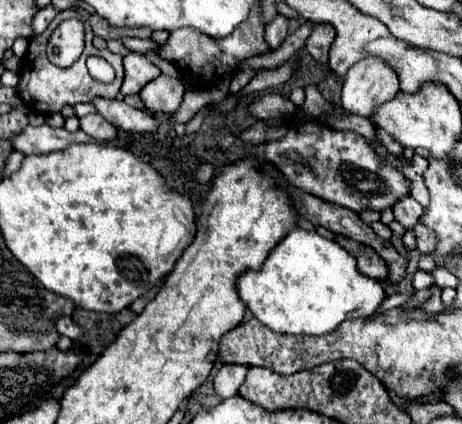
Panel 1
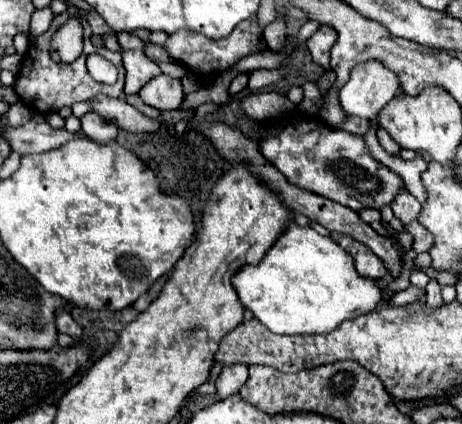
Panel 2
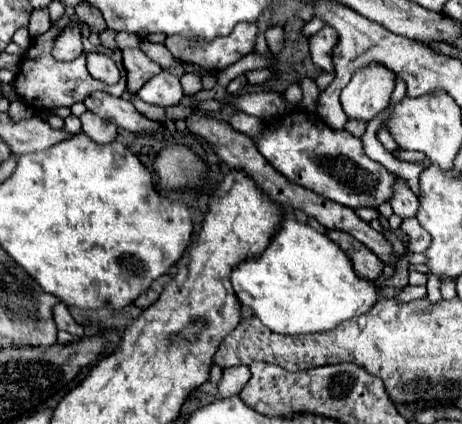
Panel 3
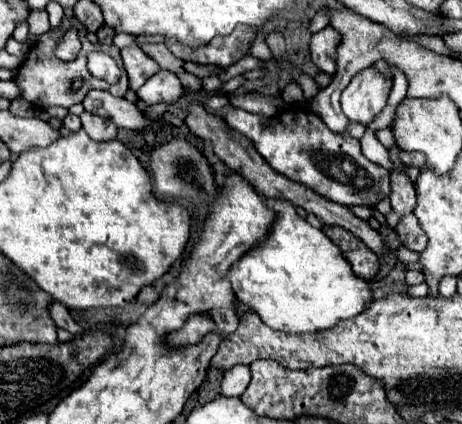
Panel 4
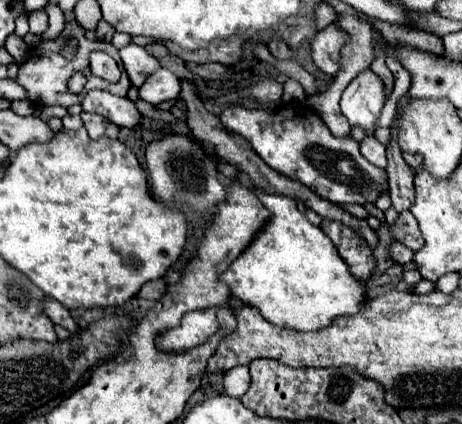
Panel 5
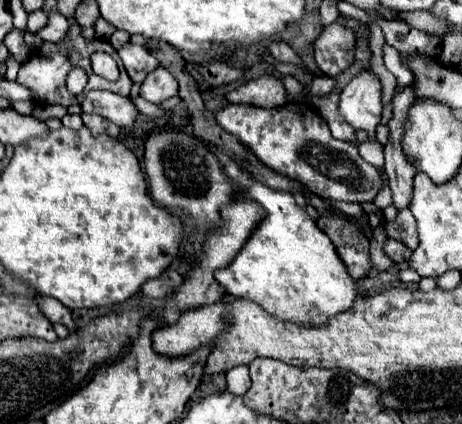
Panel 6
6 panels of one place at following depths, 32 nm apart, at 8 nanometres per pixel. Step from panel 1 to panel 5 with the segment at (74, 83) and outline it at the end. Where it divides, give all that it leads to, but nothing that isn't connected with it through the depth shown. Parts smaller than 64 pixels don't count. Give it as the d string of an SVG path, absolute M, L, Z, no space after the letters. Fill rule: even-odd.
M70 16L68 18L68 24L66 24L66 36L70 36L70 38L74 38L74 40L78 40L78 50L76 50L76 54L74 54L74 58L72 60L66 60L62 54L60 54L60 50L66 46L66 36L62 38L60 36L60 40L44 40L36 50L34 50L34 56L30 56L24 64L20 64L20 72L18 72L18 84L20 86L24 86L26 88L26 92L28 92L28 100L30 102L38 102L38 100L42 100L42 104L46 104L46 106L52 106L52 104L62 104L62 106L72 106L72 104L78 104L80 100L82 100L82 96L88 92L88 90L92 90L92 88L100 88L100 90L108 90L108 92L112 92L112 94L116 94L116 96L126 96L128 94L128 88L132 86L130 82L128 82L128 74L122 70L122 78L116 82L116 84L112 84L112 82L106 82L106 80L102 80L102 78L98 78L98 76L94 76L92 72L90 72L90 66L88 66L88 56L90 56L90 52L94 52L94 50L104 50L104 52L110 52L110 56L118 62L118 66L122 68L122 64L120 64L120 56L118 56L118 50L112 46L112 44L108 44L108 42L90 42L90 40L86 40L86 36L84 36L84 28ZM74 72L84 72L86 74L86 78L88 78L88 84L86 84L86 88L84 88L84 92L82 94L70 94L68 92L68 78L74 74Z

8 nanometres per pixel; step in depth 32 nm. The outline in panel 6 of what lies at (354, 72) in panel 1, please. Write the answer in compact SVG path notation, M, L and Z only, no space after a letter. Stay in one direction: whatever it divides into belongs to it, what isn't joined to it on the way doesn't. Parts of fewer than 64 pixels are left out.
M360 72L340 92L338 112L354 130L366 130L374 136L374 130L382 118L380 96L380 80Z

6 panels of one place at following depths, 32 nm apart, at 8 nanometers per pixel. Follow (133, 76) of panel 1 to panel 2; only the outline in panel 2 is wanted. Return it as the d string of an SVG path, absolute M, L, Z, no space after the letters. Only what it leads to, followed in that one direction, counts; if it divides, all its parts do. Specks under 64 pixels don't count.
M124 50L124 68L126 68L126 94L136 94L148 80L158 76L162 70L152 62L142 50Z

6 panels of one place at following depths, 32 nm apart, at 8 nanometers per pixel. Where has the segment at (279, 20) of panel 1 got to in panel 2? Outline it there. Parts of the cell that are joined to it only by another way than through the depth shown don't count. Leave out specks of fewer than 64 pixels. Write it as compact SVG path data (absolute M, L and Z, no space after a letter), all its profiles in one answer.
M274 20L264 30L264 40L272 52L280 52L286 42L286 24L284 20Z

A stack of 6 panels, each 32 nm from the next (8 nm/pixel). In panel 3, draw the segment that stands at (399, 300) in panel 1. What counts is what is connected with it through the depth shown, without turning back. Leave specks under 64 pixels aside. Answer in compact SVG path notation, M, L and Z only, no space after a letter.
M411 286L405 287L401 293L397 295L400 302L409 302L415 299L425 298L427 296L426 286Z

